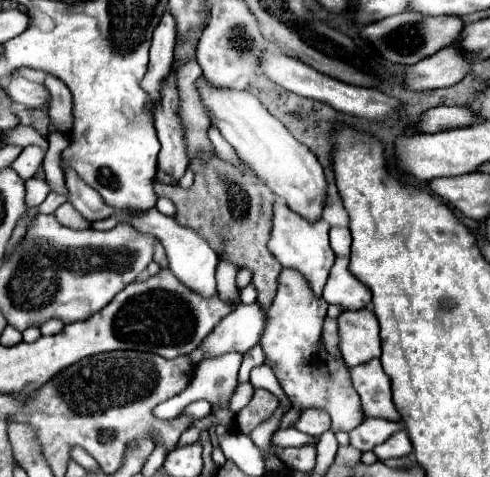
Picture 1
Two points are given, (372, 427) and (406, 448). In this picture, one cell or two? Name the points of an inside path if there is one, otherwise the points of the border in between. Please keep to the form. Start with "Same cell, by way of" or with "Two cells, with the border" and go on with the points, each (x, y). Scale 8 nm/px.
Two cells, with the border (373, 451), (373, 449), (376, 446), (378, 446), (378, 444), (386, 442), (386, 440), (390, 438), (392, 434), (395, 434), (396, 432), (405, 429)

